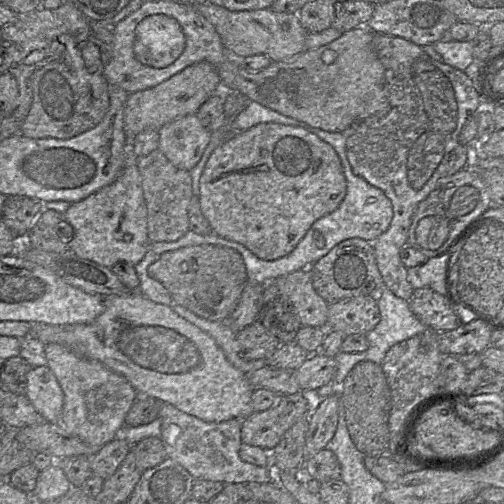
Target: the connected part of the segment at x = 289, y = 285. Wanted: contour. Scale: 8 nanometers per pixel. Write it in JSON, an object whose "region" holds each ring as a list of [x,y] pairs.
{"region":[[[298,270],[275,280],[281,297],[293,307],[302,326],[325,328],[329,304],[315,291],[308,270]]]}

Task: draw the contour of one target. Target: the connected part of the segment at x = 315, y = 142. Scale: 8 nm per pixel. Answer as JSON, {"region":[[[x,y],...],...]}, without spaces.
{"region":[[[260,123],[241,131],[236,137],[221,143],[214,149],[200,177],[199,195],[197,199],[201,212],[209,222],[213,233],[227,240],[240,243],[260,259],[273,261],[292,252],[316,220],[336,210],[344,199],[346,191],[347,181],[341,160],[330,144],[302,127],[279,123]]]}

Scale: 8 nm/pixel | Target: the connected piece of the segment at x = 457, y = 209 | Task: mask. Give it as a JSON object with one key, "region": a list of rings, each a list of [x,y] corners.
{"region":[[[466,167],[437,183],[430,194],[417,206],[409,228],[408,246],[427,257],[439,256],[465,228],[480,217],[483,211],[491,205],[480,172],[482,171]]]}

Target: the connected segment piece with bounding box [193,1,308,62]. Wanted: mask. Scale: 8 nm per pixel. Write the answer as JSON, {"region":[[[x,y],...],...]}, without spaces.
{"region":[[[210,1],[193,7],[214,26],[225,49],[234,58],[262,54],[277,62],[292,59],[306,50],[308,32],[302,27],[297,13],[275,12],[271,8],[230,11]]]}

